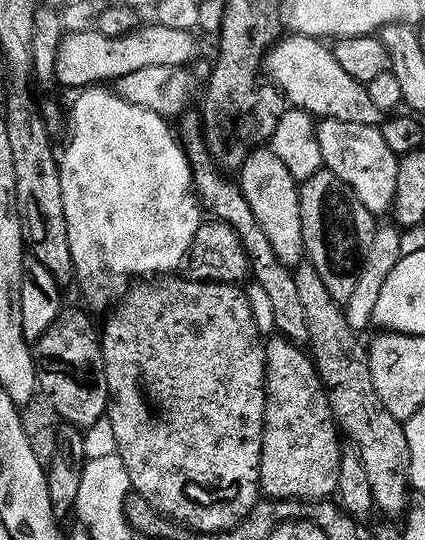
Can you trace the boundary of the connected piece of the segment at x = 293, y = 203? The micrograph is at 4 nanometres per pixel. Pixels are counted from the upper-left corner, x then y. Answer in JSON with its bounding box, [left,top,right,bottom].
[237,149,305,268]

